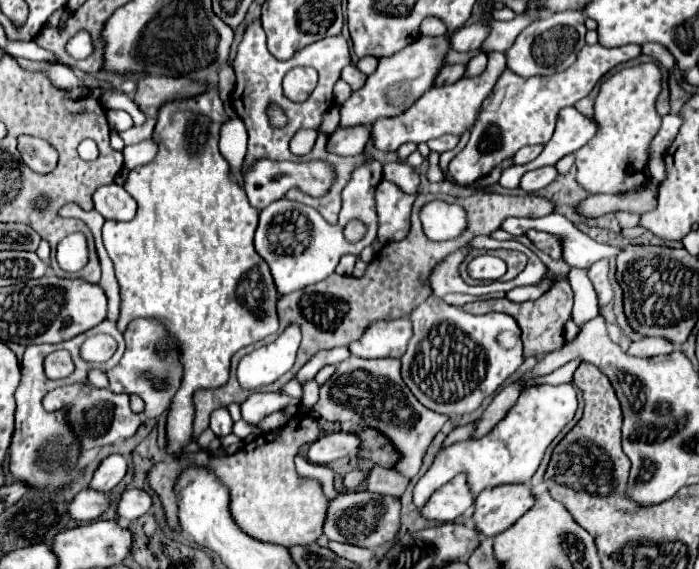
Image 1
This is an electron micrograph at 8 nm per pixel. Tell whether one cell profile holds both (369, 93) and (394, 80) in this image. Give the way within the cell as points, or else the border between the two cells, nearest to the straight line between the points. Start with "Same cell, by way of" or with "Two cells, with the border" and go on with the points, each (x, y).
Same cell, by way of (382, 85)

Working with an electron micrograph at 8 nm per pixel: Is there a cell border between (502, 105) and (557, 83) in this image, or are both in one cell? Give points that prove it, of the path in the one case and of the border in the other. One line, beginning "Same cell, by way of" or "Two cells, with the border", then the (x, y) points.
Same cell, by way of (534, 106)

